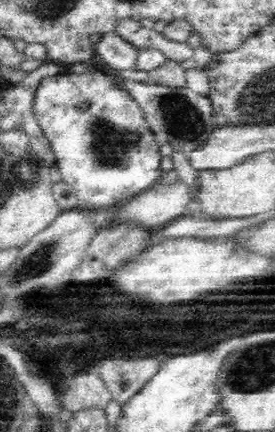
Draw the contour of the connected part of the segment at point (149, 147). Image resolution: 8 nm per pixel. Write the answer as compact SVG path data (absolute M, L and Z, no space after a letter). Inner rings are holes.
M94 69L79 75L60 72L46 77L37 90L35 111L53 144L55 165L60 169L62 182L69 183L76 190L76 209L104 210L121 199L146 191L165 176L165 171L160 168L162 156L158 150L161 139L152 130L139 104L128 93L113 88L109 81L111 76Z

